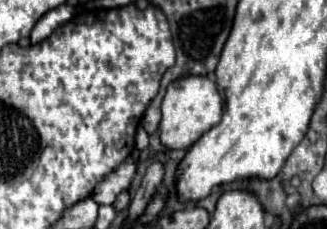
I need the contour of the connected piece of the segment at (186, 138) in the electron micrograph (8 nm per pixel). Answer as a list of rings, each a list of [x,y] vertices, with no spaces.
[[[181,77],[167,87],[167,93],[163,97],[159,139],[167,149],[189,149],[207,129],[215,127],[221,121],[221,111],[223,99],[211,77]]]

